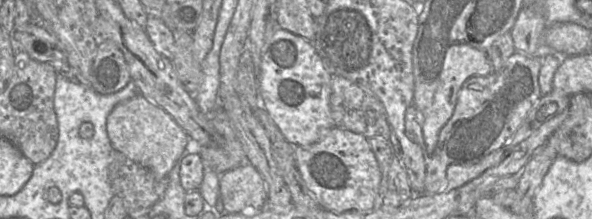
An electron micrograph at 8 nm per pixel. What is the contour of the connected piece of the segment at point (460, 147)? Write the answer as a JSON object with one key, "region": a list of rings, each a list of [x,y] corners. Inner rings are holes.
{"region":[[[515,51],[501,70],[492,71],[485,76],[468,78],[458,93],[451,118],[439,132],[436,147],[431,154],[427,153],[420,125],[420,116],[416,107],[413,104],[407,108],[405,113],[405,134],[412,142],[421,147],[426,166],[424,193],[436,194],[446,186],[446,170],[450,165],[471,166],[477,164],[490,153],[502,148],[514,136],[532,107],[542,97],[539,86],[539,72],[542,60],[541,55],[529,56]]]}

